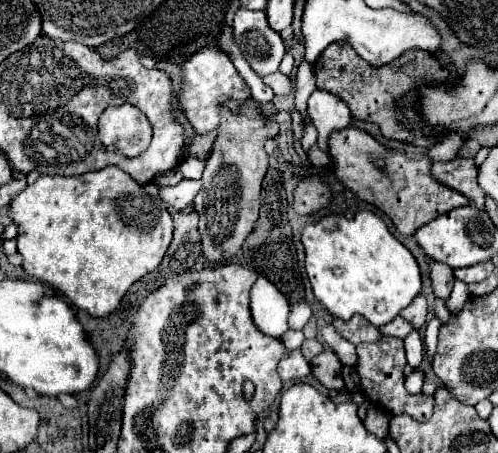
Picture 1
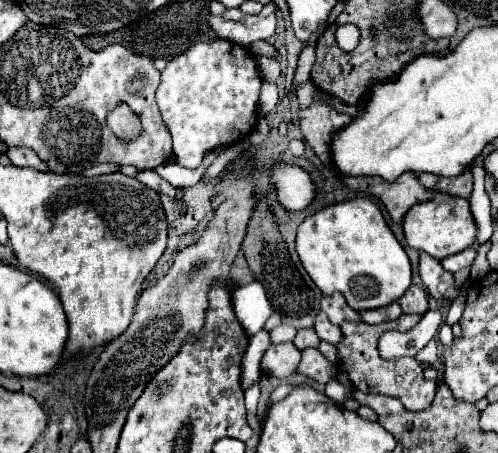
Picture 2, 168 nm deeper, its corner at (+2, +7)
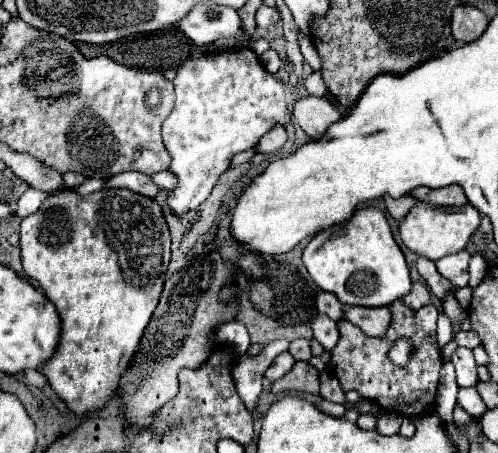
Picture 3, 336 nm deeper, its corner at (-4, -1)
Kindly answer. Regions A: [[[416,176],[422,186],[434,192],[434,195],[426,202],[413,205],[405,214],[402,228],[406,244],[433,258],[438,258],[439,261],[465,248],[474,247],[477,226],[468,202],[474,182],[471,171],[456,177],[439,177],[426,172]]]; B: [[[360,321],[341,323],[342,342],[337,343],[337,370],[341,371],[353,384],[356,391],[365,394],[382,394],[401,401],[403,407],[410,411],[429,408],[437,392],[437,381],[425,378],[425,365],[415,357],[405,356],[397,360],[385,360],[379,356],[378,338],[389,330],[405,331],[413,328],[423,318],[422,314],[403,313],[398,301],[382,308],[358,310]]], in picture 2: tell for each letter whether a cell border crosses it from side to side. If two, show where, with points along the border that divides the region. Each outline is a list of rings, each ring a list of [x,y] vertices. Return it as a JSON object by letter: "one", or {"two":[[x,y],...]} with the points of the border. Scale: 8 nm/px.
{"A":{"two":[[434,193],[438,191],[467,199]]},"B":{"two":[[402,313],[394,319],[380,323],[369,324],[360,322]]}}

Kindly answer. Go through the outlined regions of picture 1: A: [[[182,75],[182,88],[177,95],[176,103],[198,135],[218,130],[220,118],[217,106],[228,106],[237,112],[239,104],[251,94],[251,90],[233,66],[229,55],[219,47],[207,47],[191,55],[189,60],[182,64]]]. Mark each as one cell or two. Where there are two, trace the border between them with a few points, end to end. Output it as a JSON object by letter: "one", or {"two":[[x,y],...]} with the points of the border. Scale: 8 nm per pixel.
{"A":"one"}

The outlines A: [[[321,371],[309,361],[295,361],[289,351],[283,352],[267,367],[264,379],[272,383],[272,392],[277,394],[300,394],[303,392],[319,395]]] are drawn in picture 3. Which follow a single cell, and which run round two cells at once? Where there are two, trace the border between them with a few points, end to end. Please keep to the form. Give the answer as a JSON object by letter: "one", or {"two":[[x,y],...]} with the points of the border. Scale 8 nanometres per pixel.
{"A":{"two":[[296,361],[281,377],[271,382]]}}

